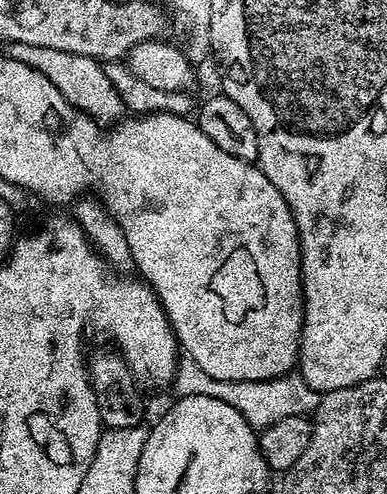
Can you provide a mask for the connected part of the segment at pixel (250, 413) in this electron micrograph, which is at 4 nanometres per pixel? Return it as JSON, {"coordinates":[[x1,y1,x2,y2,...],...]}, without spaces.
{"coordinates":[[189,360,183,361,175,370,172,388,177,391,179,397,204,395,221,400,240,412,256,430,263,430,277,420,287,419,288,416,305,417,313,413,320,397,319,391,307,384,301,375,292,372,268,381,222,381,208,376,198,365]]}

